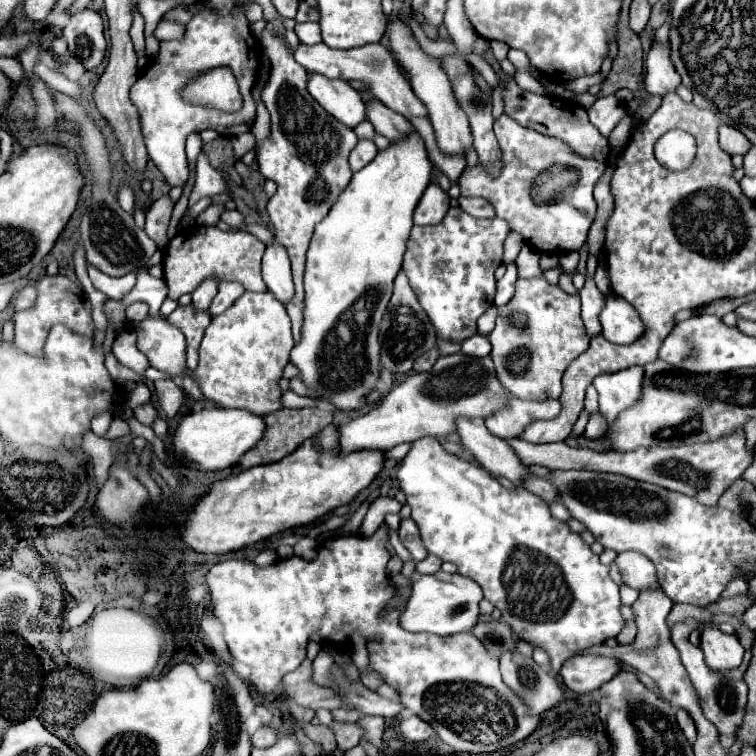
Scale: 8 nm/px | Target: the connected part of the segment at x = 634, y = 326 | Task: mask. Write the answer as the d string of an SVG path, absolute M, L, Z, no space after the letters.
M608 295L606 307L600 313L600 323L602 337L618 345L630 345L638 341L646 331L638 311L618 295Z

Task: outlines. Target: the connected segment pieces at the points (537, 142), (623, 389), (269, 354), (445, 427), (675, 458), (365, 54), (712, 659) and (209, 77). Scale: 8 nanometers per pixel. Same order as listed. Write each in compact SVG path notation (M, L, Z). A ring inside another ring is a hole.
M502 115L498 121L494 121L494 133L502 151L502 171L498 177L492 177L486 173L486 169L478 163L476 167L466 169L460 179L458 187L462 195L476 195L484 197L492 203L496 217L508 219L512 231L520 233L528 245L540 251L578 251L588 235L588 229L596 217L596 201L594 201L594 185L604 175L606 163L596 163L594 159L580 159L578 155L572 155L564 143L558 139L546 139L544 135L536 131L528 131L526 127L520 127L514 119L508 119L508 115Z
M628 367L616 373L602 373L594 379L594 387L600 393L600 411L608 423L640 397L642 375L642 367Z
M244 291L232 307L222 315L212 317L200 345L198 369L192 377L200 385L204 397L217 406L264 415L264 411L282 407L278 379L282 377L282 369L288 363L292 347L294 339L290 317L284 305L270 291Z
M462 353L438 357L436 365L432 367L430 373L414 373L406 377L400 385L396 385L382 401L378 407L374 407L370 413L360 415L356 419L350 419L342 425L338 425L338 455L348 455L354 451L362 449L374 449L374 451L386 451L398 443L410 443L412 439L420 439L420 435L434 435L434 437L444 437L448 433L454 433L454 419L464 415L464 417L488 417L496 409L500 409L504 403L504 387L496 379L496 371L492 367L492 359L476 359L468 357Z
M736 429L730 435L722 435L716 441L696 443L696 445L678 445L678 447L640 447L636 451L590 451L582 447L568 447L566 443L546 443L532 445L522 439L506 439L514 449L524 467L542 465L552 469L590 469L600 473L620 473L632 479L656 483L670 491L680 491L700 499L704 505L716 505L722 491L726 491L734 479L742 477L746 467L752 463L752 451L746 449L746 435L742 429Z
M300 43L294 51L294 59L306 71L316 71L326 77L344 77L348 81L354 81L354 79L364 81L370 87L370 91L376 95L376 99L380 99L386 107L390 107L392 111L400 113L406 119L428 117L424 103L420 103L420 99L414 95L410 83L406 89L406 77L402 75L402 69L398 67L396 59L392 57L392 53L388 51L388 47L384 43L368 43L364 47L354 47L348 51L332 49L332 47L326 47L324 43L318 43L318 45L302 45Z
M704 625L700 633L700 649L708 667L730 671L742 663L744 647L736 635L726 635L714 625Z
M218 67L196 77L188 89L184 89L184 97L192 103L210 105L224 111L238 111L242 107L236 77L228 67Z

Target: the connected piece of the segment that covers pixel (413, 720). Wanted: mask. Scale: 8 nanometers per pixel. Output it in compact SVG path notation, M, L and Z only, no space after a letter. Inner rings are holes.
M418 715L404 719L400 723L400 729L402 729L402 737L408 741L424 741L434 733L434 729L426 721L422 721Z

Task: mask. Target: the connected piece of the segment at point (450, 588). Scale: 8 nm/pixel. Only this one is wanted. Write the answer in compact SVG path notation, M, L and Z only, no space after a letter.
M438 571L434 575L420 575L412 583L412 597L404 605L398 621L400 627L412 633L454 635L460 631L470 631L476 625L480 601L482 601L480 585L464 575L450 575L444 571Z

